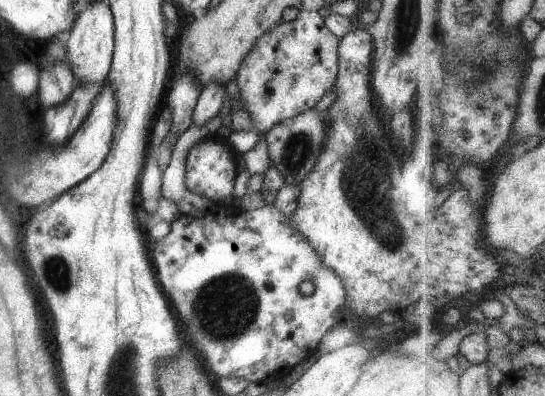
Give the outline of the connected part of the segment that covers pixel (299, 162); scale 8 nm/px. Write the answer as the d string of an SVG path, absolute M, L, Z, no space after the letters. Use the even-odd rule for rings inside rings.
M307 109L298 115L275 123L264 136L267 145L269 165L281 174L285 184L297 185L307 176L317 160L322 147L324 128L328 125L326 111L322 113Z

